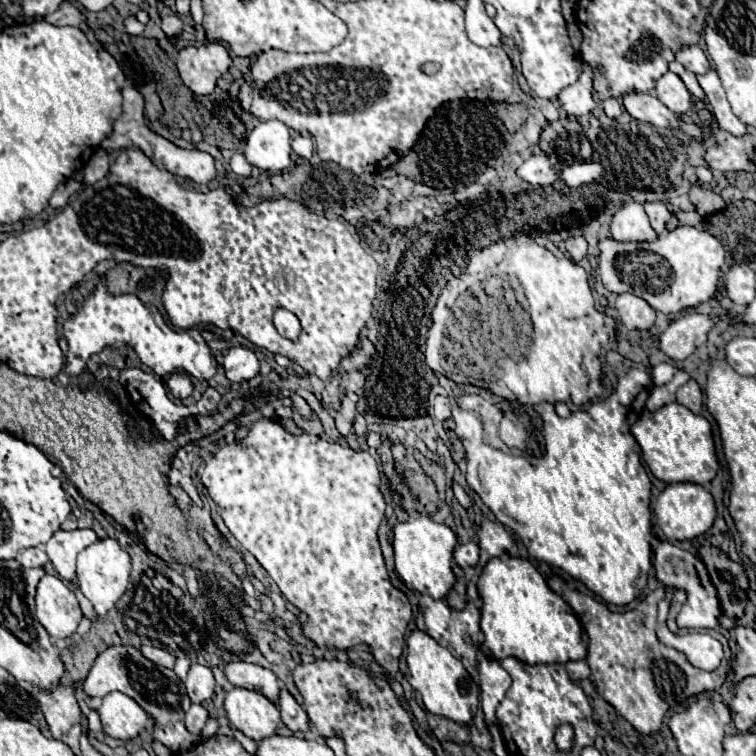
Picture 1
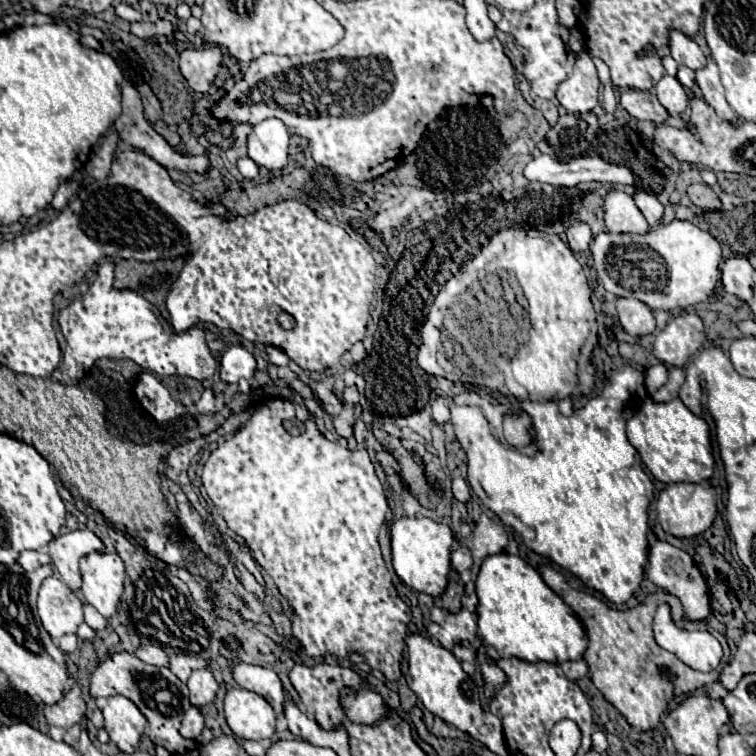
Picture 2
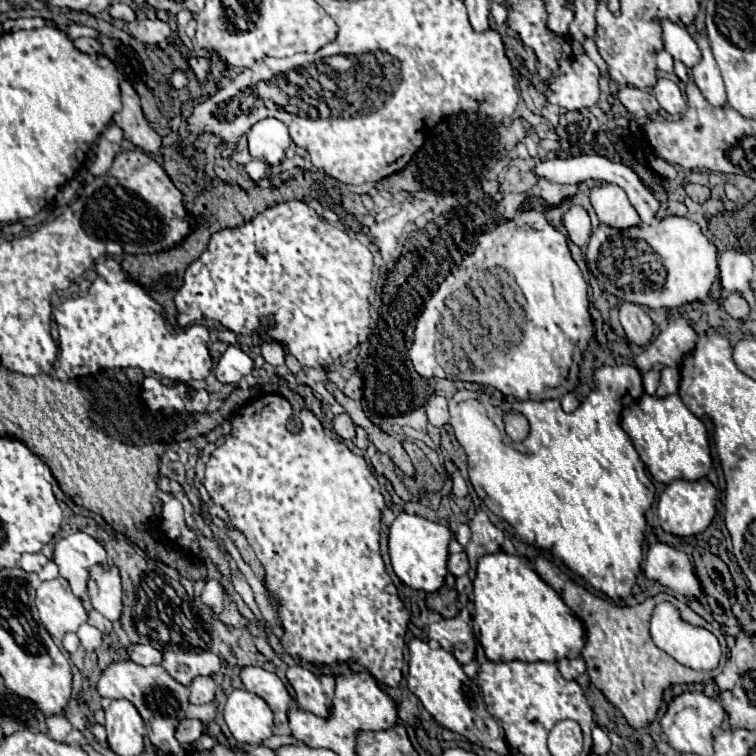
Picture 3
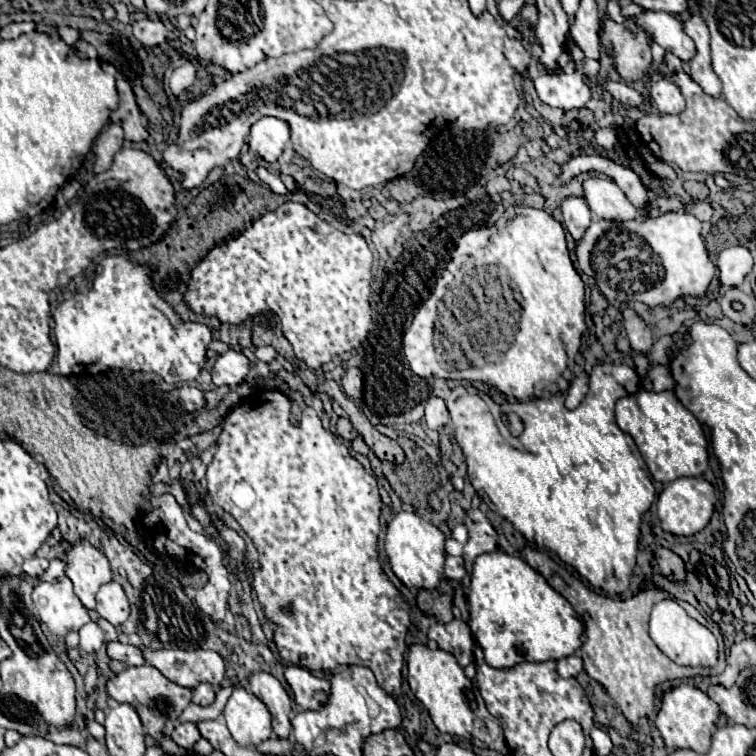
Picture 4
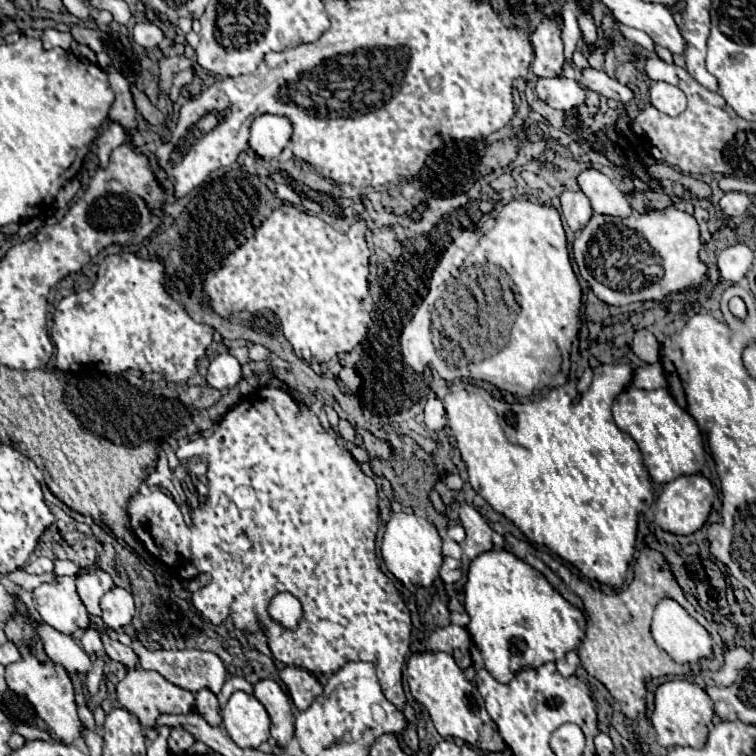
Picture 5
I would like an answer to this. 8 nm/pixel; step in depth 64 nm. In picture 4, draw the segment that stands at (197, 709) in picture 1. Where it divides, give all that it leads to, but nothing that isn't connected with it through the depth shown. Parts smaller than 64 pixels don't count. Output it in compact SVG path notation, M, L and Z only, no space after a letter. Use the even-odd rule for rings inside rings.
M184 722L184 724L178 724L174 728L172 740L182 748L192 748L200 740L200 732L198 732L194 722Z

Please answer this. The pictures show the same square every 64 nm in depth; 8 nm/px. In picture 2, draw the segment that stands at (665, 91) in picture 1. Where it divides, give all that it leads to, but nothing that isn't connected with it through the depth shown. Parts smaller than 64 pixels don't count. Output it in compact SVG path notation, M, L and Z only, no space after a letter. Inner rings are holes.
M664 74L656 84L656 96L670 114L684 114L688 108L688 94L676 76Z

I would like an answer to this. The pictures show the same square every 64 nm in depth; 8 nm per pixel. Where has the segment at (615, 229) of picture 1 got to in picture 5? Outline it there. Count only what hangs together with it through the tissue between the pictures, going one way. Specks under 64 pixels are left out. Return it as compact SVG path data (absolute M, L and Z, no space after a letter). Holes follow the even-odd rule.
M584 170L578 176L578 184L580 184L580 190L588 196L592 210L596 214L620 216L620 218L626 218L632 214L632 206L628 198L602 172Z

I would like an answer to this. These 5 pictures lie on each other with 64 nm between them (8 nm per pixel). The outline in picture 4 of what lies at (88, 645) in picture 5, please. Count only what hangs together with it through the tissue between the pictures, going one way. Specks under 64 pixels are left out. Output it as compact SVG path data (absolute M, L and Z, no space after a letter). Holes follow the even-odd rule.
M90 622L88 626L84 624L78 630L78 634L80 634L80 650L84 650L88 654L94 654L96 650L100 650L104 646L104 634L96 622Z

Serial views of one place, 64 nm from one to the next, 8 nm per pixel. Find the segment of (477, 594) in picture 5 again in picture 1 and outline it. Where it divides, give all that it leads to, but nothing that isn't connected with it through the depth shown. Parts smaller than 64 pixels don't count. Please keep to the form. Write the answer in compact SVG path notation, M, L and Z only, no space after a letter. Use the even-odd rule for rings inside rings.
M492 558L480 580L478 590L484 600L480 628L494 658L516 656L526 664L566 664L586 658L582 626L574 610L550 590L544 576L522 558Z

